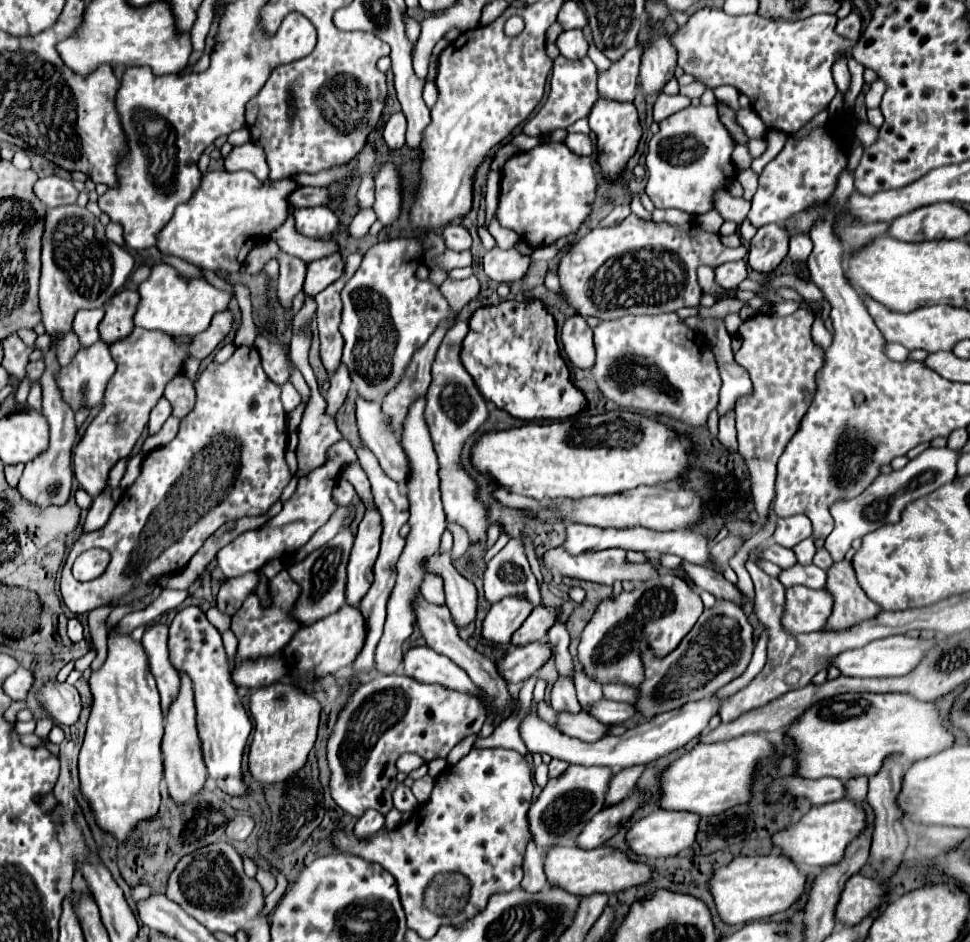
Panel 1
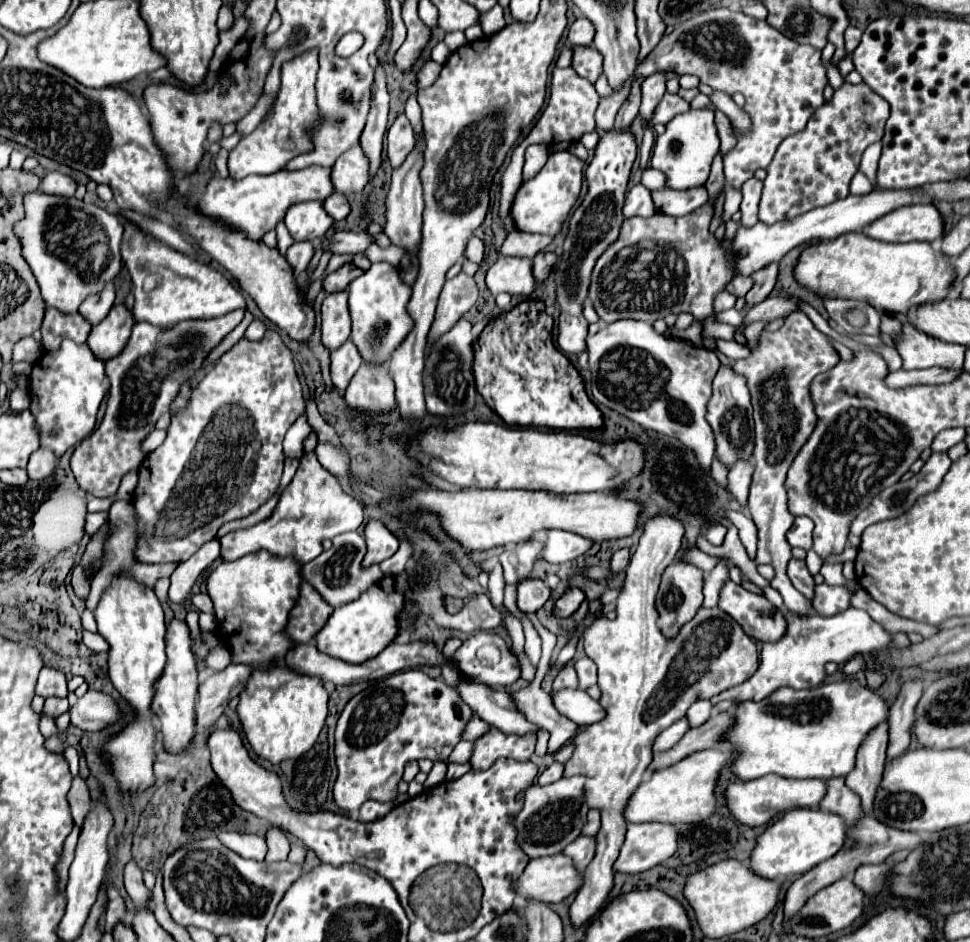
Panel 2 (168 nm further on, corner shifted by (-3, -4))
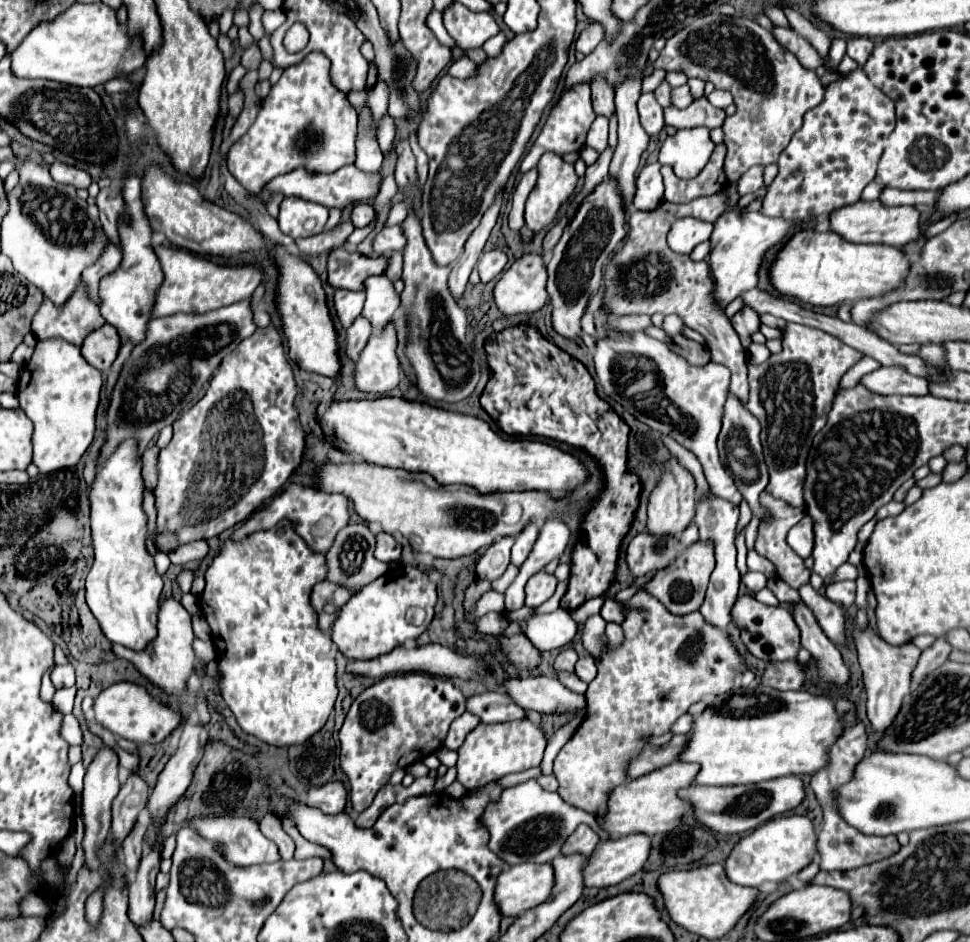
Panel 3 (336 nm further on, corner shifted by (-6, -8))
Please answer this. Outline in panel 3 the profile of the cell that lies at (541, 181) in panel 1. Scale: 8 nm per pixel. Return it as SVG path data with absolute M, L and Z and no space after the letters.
M556 153L542 155L538 163L538 183L526 201L526 227L544 231L556 223L560 207L572 197L578 175L572 163L562 161Z

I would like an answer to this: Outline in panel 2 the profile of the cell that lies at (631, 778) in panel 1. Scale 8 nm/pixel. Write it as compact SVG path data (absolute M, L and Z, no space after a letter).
M591 809L591 811L587 813L587 825L583 827L583 833L581 833L581 835L593 837L597 831L599 831L599 811L597 811L597 809Z

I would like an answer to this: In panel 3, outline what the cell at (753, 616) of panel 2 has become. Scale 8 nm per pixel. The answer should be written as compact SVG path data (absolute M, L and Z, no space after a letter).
M744 593L736 599L732 607L732 621L740 629L740 639L746 645L746 649L764 661L788 661L796 659L798 649L800 649L800 631L792 619L792 613L778 605L778 607L768 607L760 603L754 595Z

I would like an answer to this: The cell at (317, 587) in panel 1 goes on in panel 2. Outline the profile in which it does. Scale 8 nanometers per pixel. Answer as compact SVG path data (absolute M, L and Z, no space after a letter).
M357 531L337 535L331 543L333 543L333 547L329 551L323 551L319 557L315 557L313 561L303 565L301 575L323 595L323 599L329 605L339 607L339 605L345 605L345 603L353 601L355 597L359 597L365 589L369 589L375 581L379 581L383 577L383 573L381 573L379 565L371 565L371 567L363 569L361 563L367 553L367 545L365 545L365 539Z

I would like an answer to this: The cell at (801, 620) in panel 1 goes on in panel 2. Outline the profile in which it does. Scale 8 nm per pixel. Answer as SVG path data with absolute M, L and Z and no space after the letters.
M817 585L815 587L815 597L813 597L813 609L819 615L835 615L841 613L843 609L849 607L851 591L845 585Z

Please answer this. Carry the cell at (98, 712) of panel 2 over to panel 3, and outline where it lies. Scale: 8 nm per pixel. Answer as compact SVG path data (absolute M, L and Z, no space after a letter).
M116 683L104 689L94 701L94 717L96 723L112 731L114 735L120 735L134 743L160 743L180 723L178 711L162 705L160 699L152 697L144 687L138 687L134 683Z

